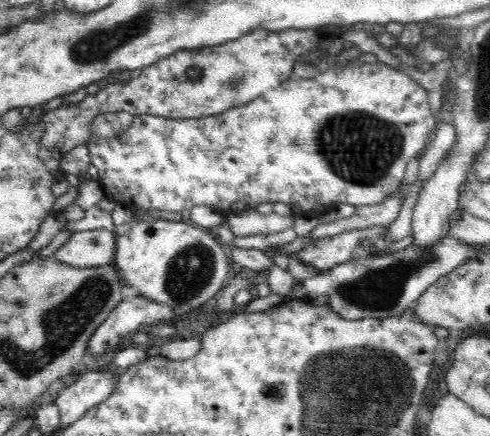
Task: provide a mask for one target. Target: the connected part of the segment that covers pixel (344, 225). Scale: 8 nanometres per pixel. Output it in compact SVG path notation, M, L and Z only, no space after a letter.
M398 191L373 206L355 206L355 212L348 218L341 218L327 224L320 223L307 236L308 238L320 239L334 237L340 233L367 229L368 227L389 227L402 207L402 195Z

